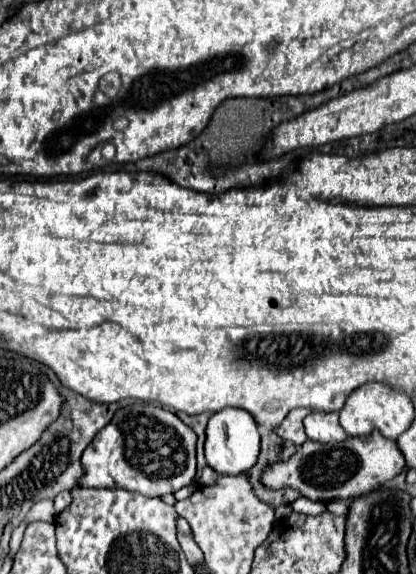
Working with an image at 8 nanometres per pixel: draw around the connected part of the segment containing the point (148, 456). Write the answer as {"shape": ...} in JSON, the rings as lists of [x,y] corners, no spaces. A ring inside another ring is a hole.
{"shape":[[[136,403],[136,405],[126,405],[122,409],[116,411],[114,419],[104,427],[100,429],[100,433],[92,439],[92,443],[88,445],[88,449],[84,449],[82,453],[82,469],[84,469],[84,475],[80,477],[80,487],[110,487],[110,489],[126,489],[126,491],[136,491],[136,493],[142,493],[146,497],[162,497],[166,493],[174,493],[176,489],[188,485],[194,481],[196,477],[196,433],[192,433],[192,429],[188,425],[184,425],[172,411],[168,409],[162,409],[162,407],[154,407],[154,405],[146,405],[146,403]]]}

